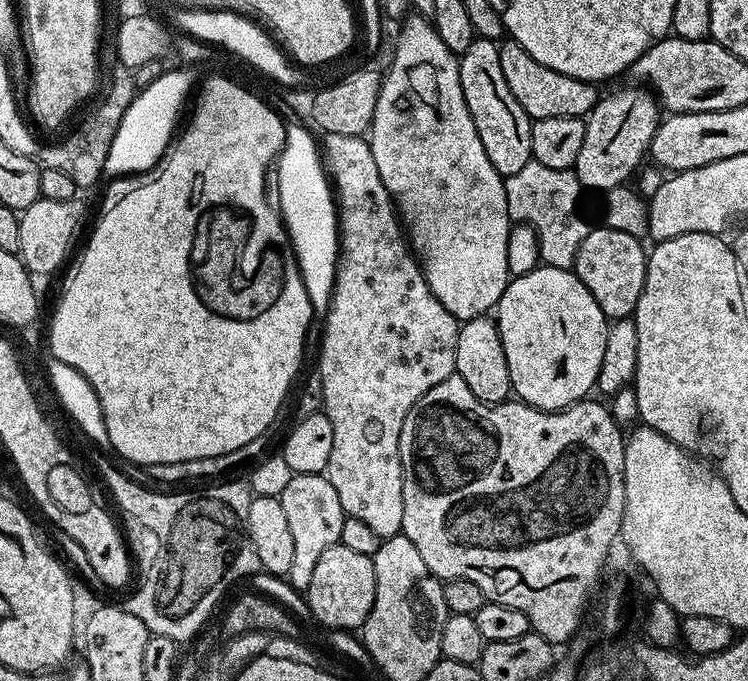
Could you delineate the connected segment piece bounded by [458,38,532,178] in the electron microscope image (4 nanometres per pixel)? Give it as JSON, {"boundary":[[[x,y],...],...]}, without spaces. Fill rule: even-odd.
{"boundary":[[[473,40],[470,50],[459,57],[460,85],[466,98],[466,106],[470,110],[470,118],[474,118],[474,126],[478,130],[478,138],[482,138],[482,150],[486,150],[486,158],[490,158],[490,166],[498,170],[502,177],[509,177],[522,170],[532,160],[530,150],[530,130],[532,120],[518,106],[518,98],[510,94],[510,85],[502,75],[500,49],[495,40]]]}

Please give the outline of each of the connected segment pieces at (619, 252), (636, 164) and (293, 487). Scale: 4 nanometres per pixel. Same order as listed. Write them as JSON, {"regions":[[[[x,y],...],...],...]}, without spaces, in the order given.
{"regions":[[[[596,226],[578,246],[574,271],[576,277],[594,294],[594,302],[609,321],[631,317],[638,306],[642,286],[646,282],[648,257],[642,240],[622,230]]],[[[632,87],[636,88],[624,88],[621,92],[610,93],[605,100],[604,97],[597,99],[586,117],[586,142],[582,142],[574,171],[584,188],[593,188],[596,194],[603,194],[633,179],[652,147],[656,126],[662,119],[657,97],[647,87]]],[[[294,474],[279,498],[286,514],[286,523],[290,525],[290,534],[294,538],[294,562],[286,580],[295,589],[306,590],[310,586],[314,566],[318,566],[318,558],[322,558],[322,553],[330,550],[330,546],[340,543],[346,513],[342,502],[338,502],[338,490],[330,486],[324,474]]]]}

